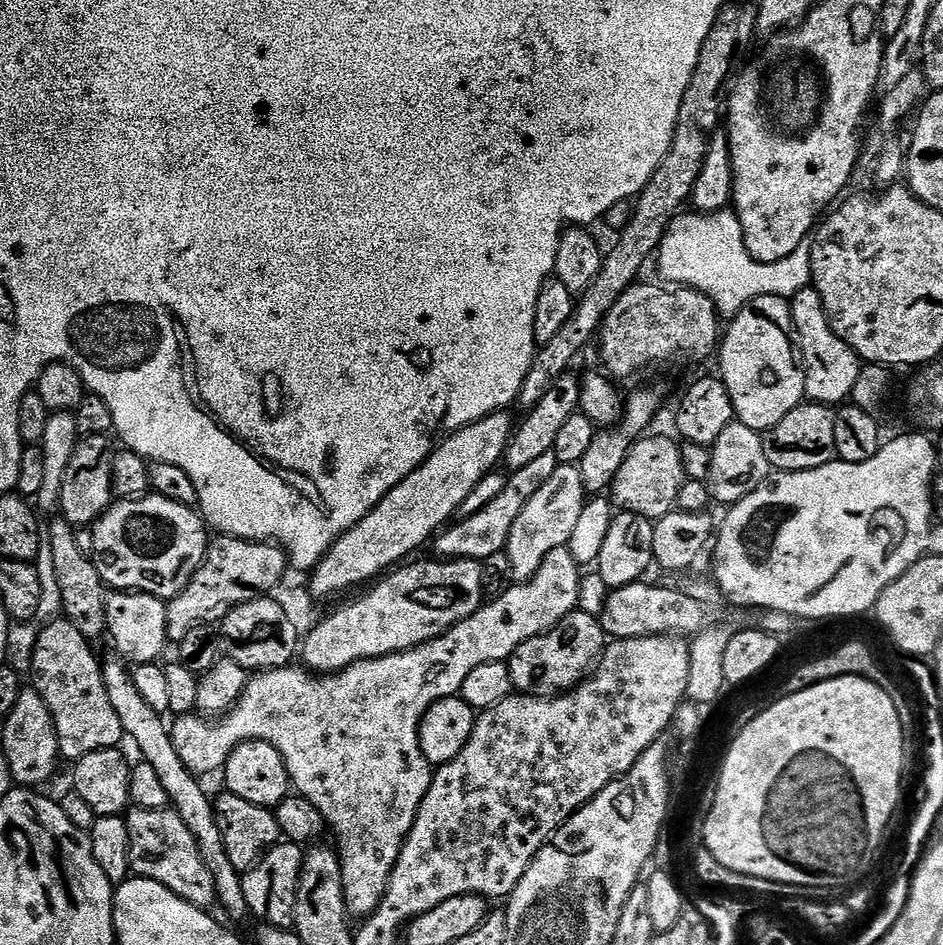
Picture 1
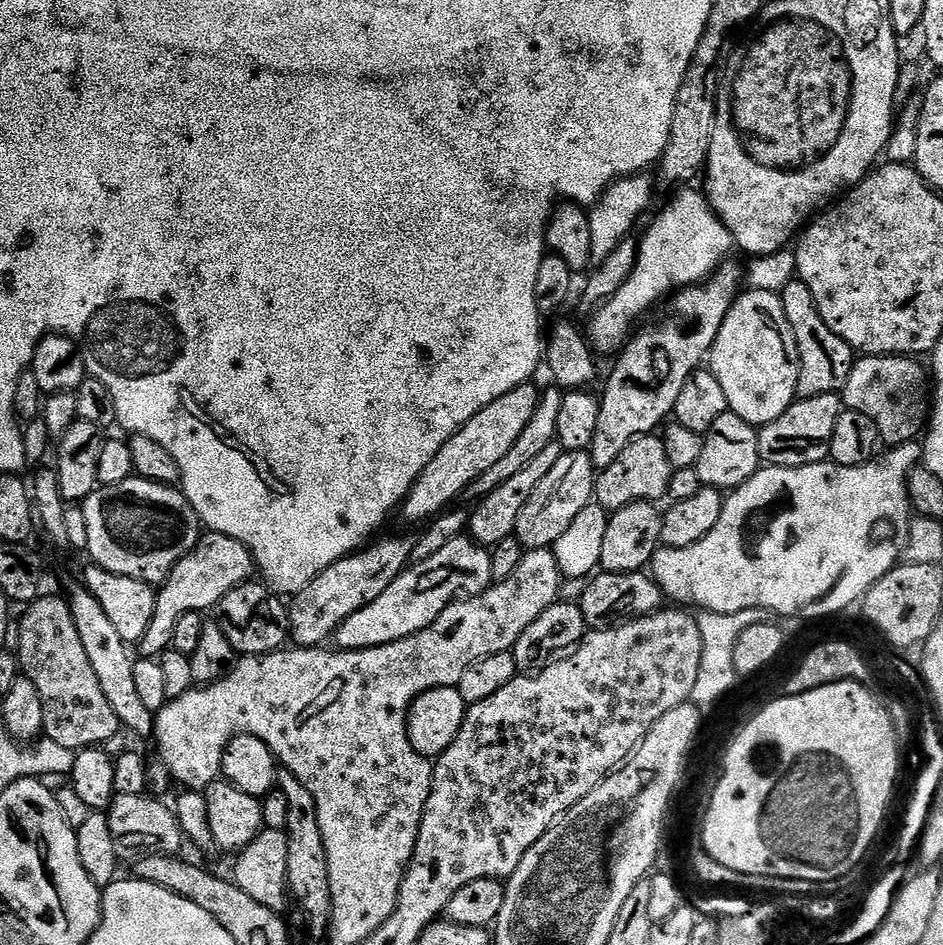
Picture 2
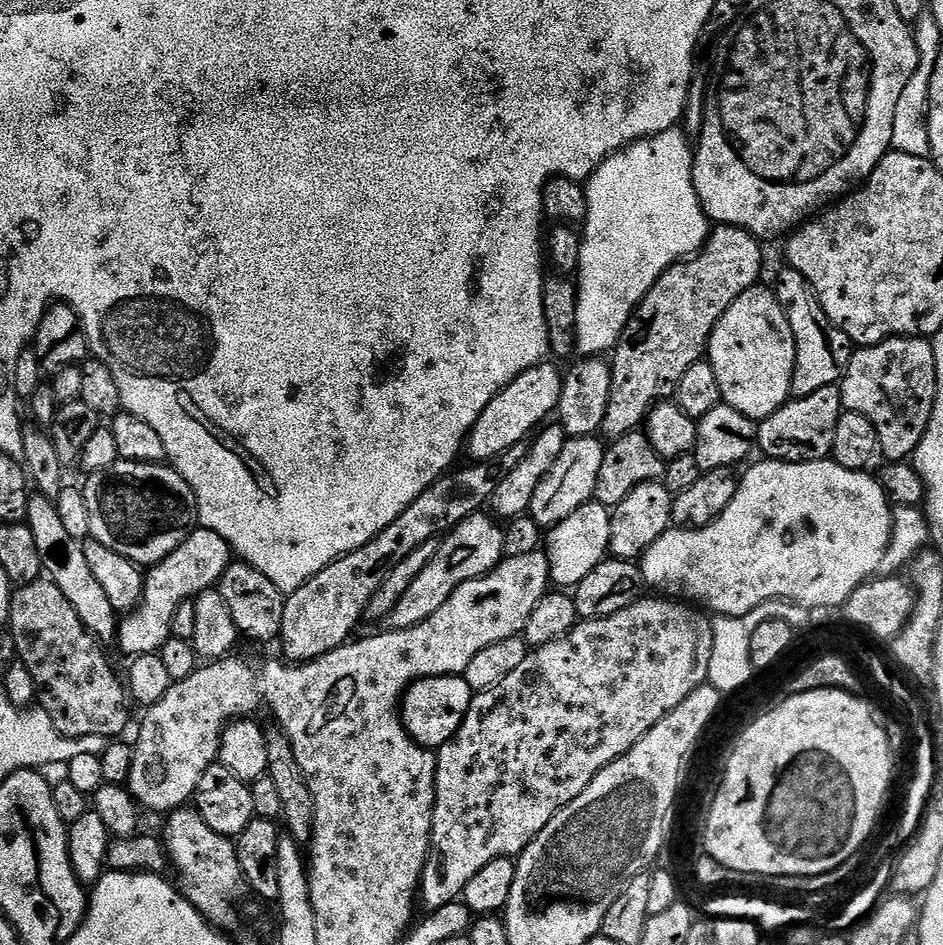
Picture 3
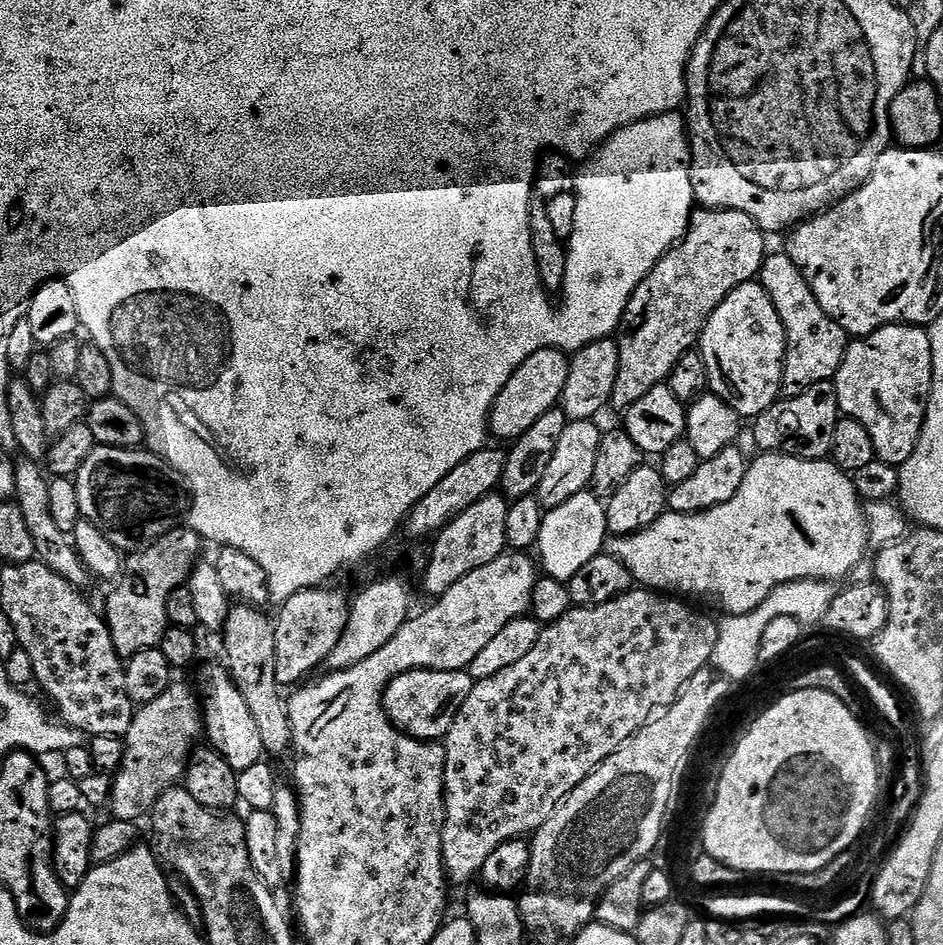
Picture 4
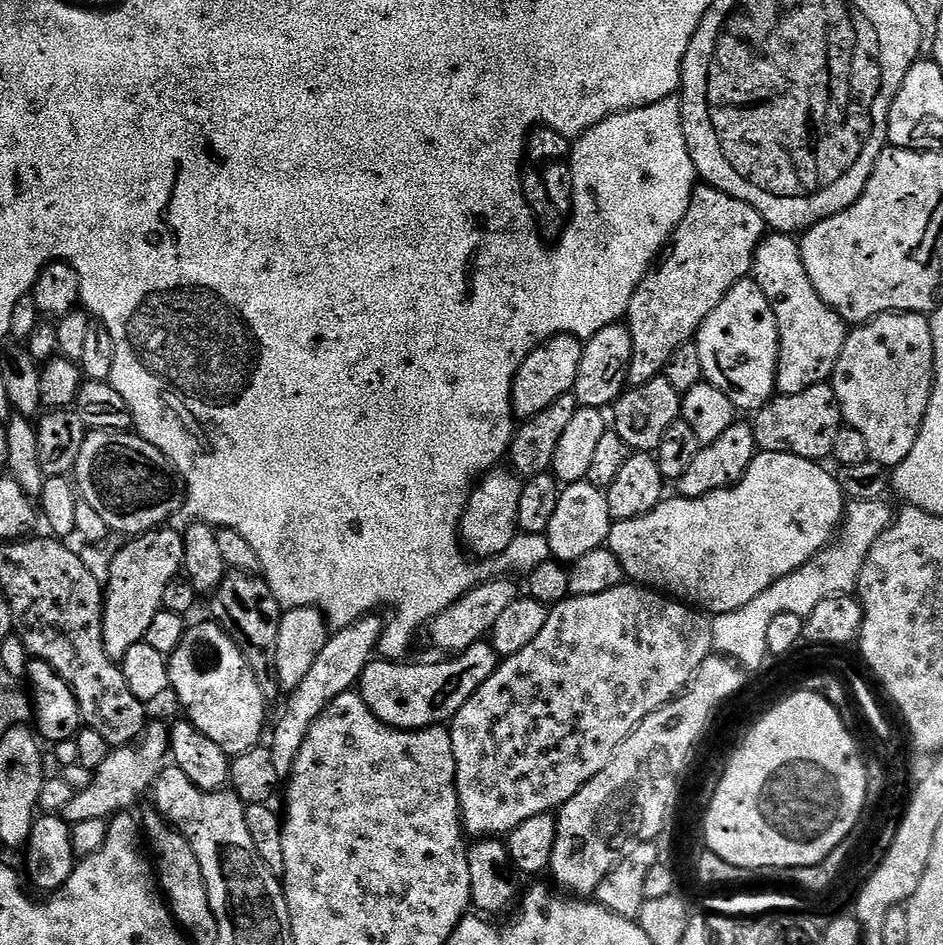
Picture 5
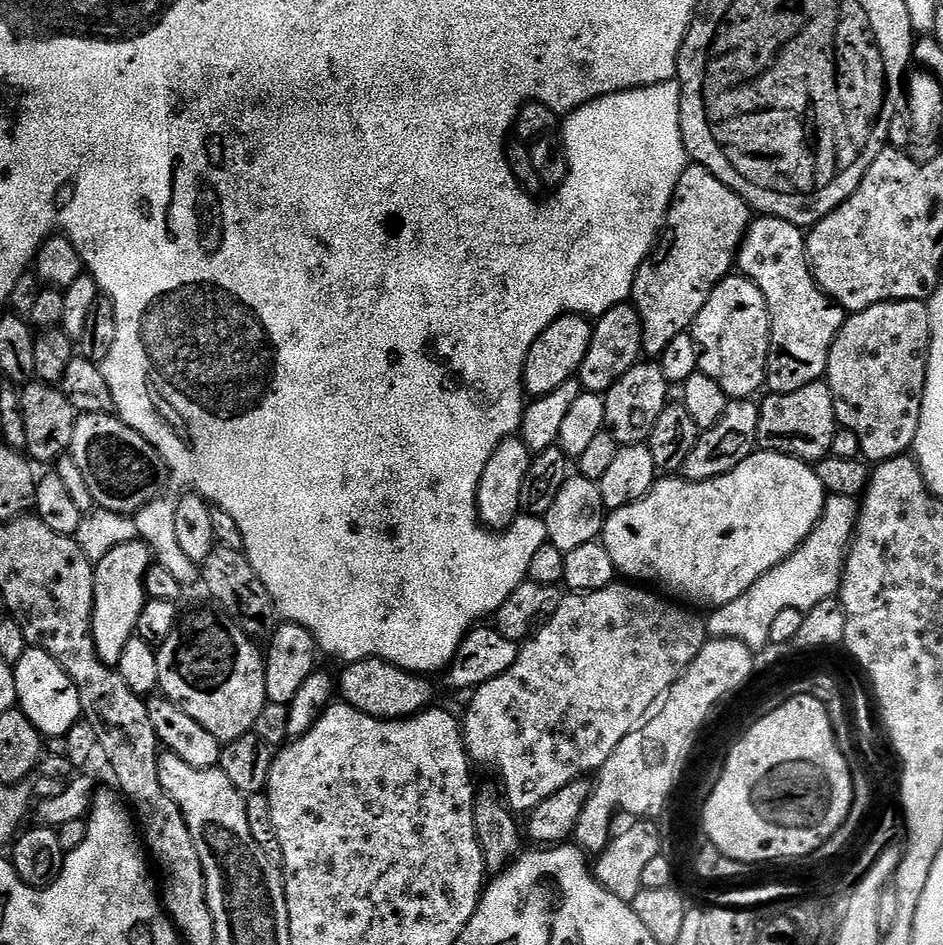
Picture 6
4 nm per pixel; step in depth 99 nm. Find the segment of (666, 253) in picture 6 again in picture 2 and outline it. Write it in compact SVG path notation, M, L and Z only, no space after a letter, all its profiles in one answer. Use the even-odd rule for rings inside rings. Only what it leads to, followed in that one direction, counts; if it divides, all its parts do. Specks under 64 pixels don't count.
M732 263L721 264L709 279L701 283L679 289L671 297L672 309L669 310L668 317L658 321L653 328L644 328L640 333L637 331L624 347L619 349L615 357L616 365L613 366L612 373L604 384L604 396L599 397L598 430L594 430L594 442L590 449L592 465L597 470L610 466L610 462L614 462L614 458L618 458L618 454L622 454L622 450L626 450L626 446L630 446L634 438L655 433L675 413L678 394L682 394L682 386L686 386L692 373L703 365L700 364L703 360L705 363L718 338L718 330L726 314L732 309L732 301L741 291L740 283L746 280L745 269L743 272L738 265Z

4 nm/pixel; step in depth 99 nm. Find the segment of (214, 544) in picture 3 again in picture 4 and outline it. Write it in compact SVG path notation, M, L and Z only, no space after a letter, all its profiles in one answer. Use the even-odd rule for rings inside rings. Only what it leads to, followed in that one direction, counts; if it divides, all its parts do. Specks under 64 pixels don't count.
M177 526L171 532L153 540L148 547L131 553L123 561L123 575L115 581L116 589L108 596L108 612L106 611L110 638L114 638L116 653L121 658L159 645L164 631L170 626L166 612L170 594L187 585L188 576L201 559L200 547L200 535L193 528Z

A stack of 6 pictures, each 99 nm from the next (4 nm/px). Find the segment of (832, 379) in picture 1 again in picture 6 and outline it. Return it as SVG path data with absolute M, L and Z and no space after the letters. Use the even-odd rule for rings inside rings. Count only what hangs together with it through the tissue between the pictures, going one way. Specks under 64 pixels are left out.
M757 215L738 249L738 268L762 290L772 323L766 388L772 394L794 394L802 386L824 380L830 348L842 330L846 313L817 284L808 262L805 229L777 216Z

